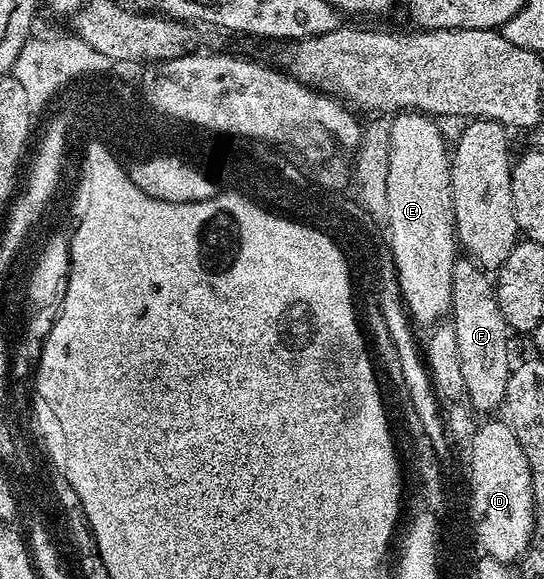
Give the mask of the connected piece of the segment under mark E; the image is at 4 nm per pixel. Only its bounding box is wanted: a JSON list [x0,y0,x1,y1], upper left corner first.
[384,111,456,325]

